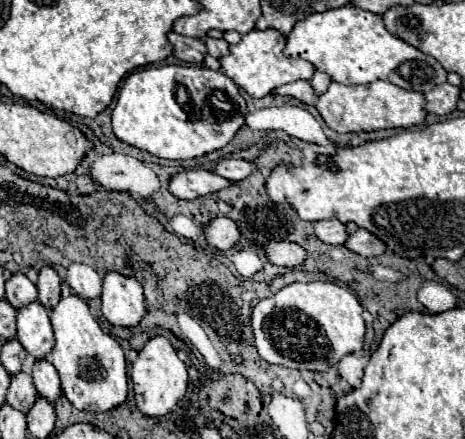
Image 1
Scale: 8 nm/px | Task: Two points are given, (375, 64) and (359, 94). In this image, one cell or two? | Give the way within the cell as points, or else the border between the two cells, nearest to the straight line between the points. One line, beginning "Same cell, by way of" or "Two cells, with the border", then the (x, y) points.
Two cells, with the border (333, 81), (344, 85), (359, 85), (384, 80), (398, 85), (402, 89), (425, 94)

